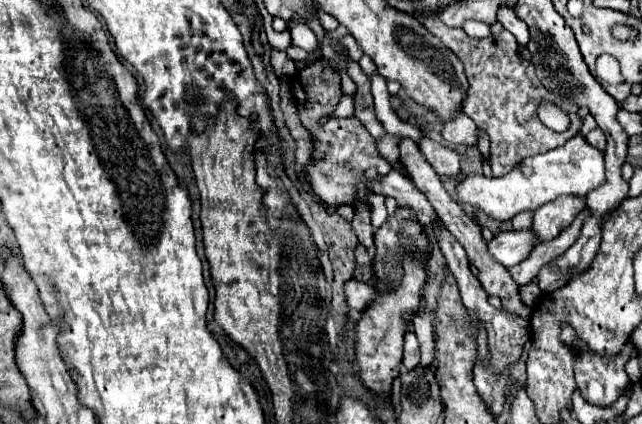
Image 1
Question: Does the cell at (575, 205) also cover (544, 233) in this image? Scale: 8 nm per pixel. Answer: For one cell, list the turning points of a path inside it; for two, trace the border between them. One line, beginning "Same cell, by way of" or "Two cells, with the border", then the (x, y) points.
Same cell, by way of (542, 213)

